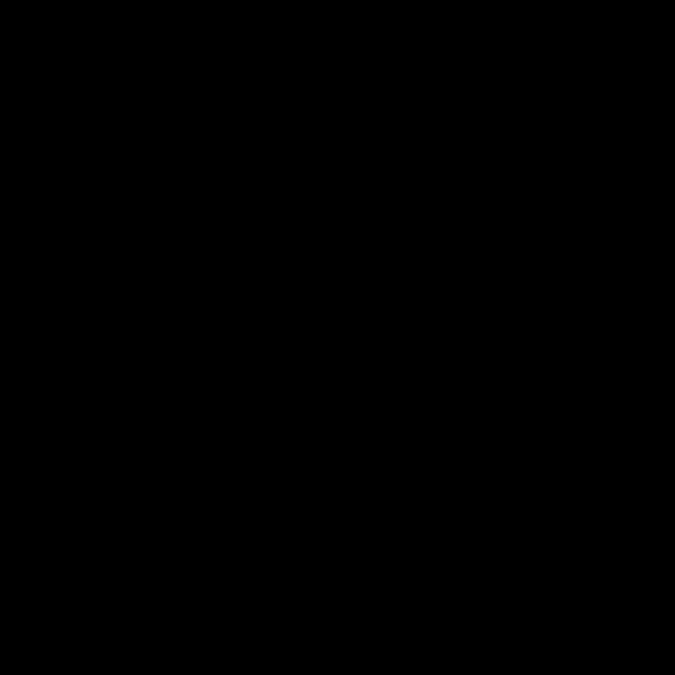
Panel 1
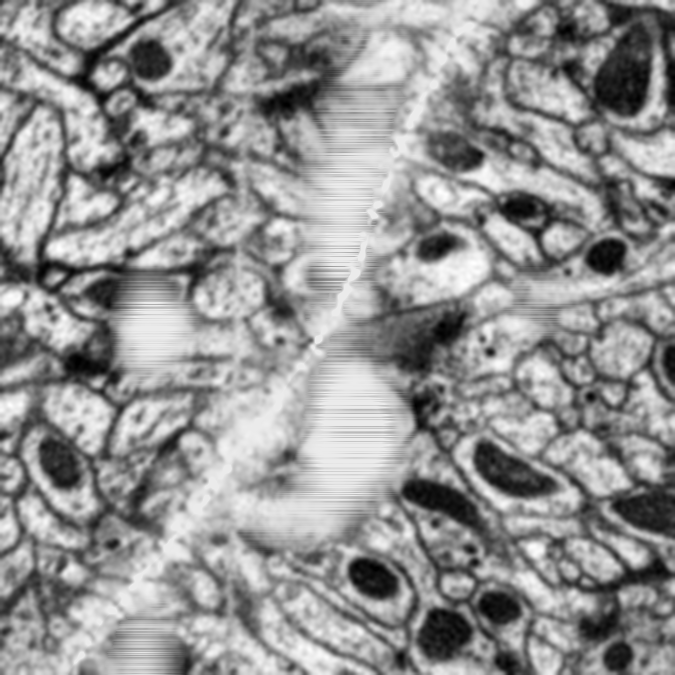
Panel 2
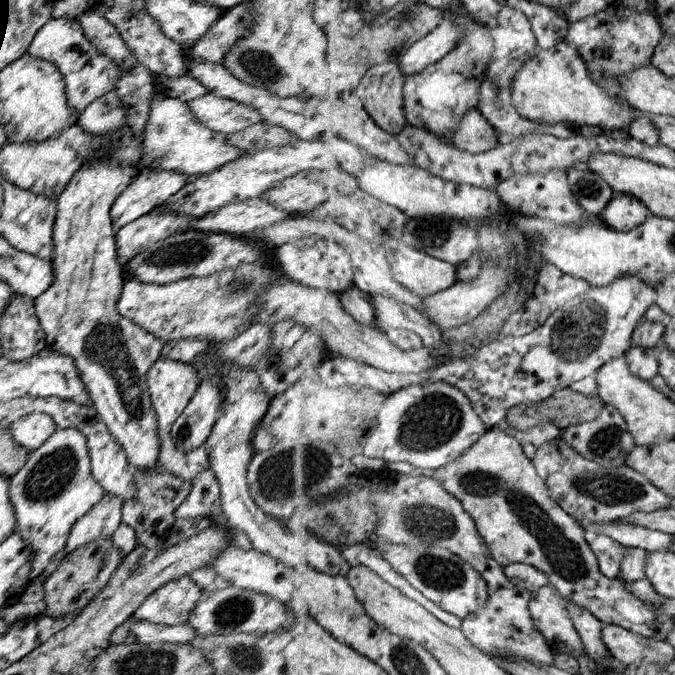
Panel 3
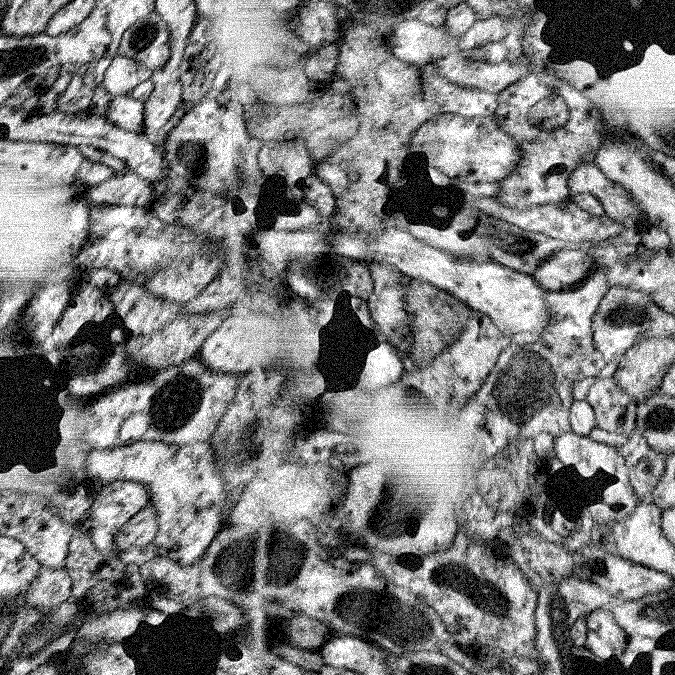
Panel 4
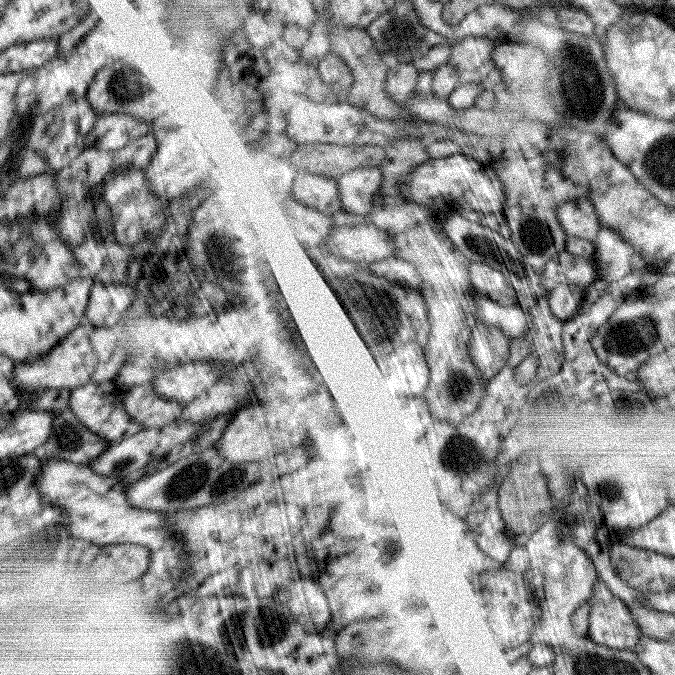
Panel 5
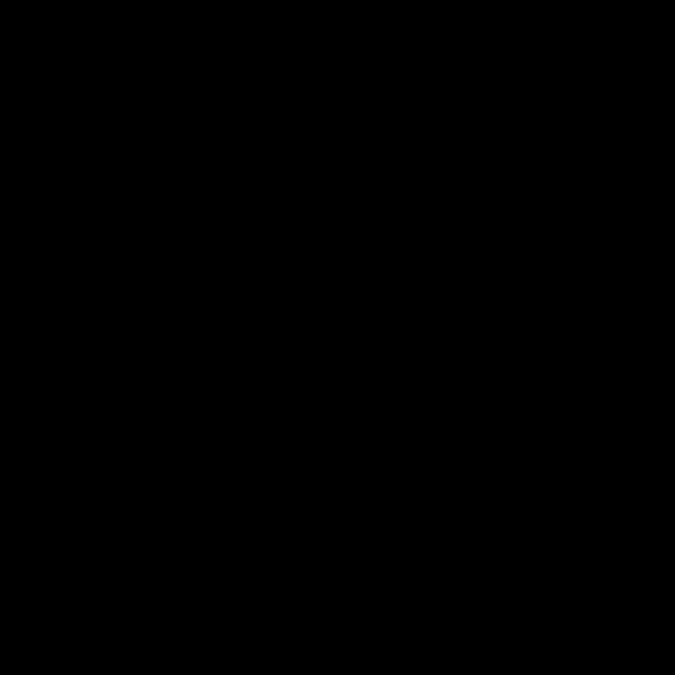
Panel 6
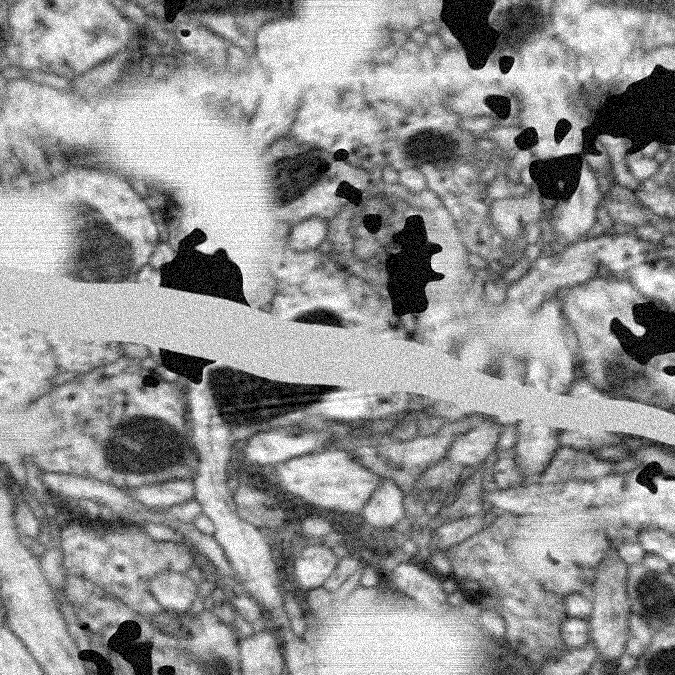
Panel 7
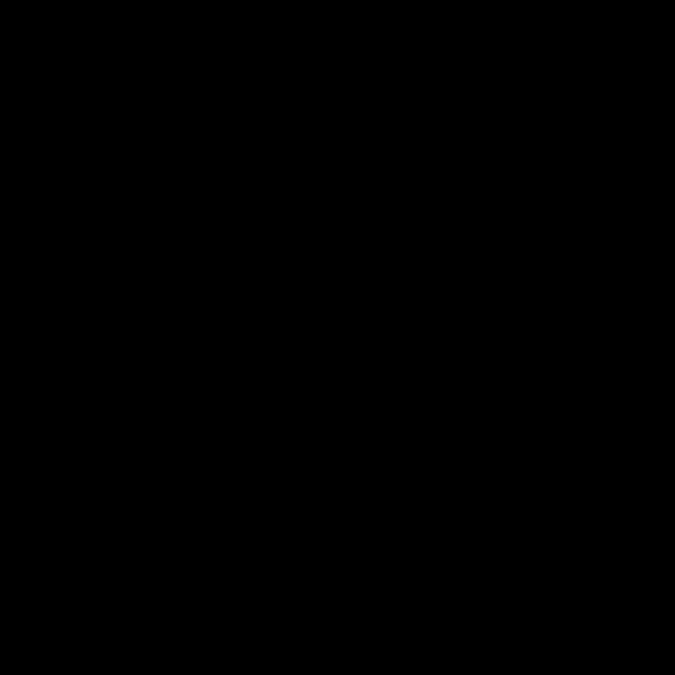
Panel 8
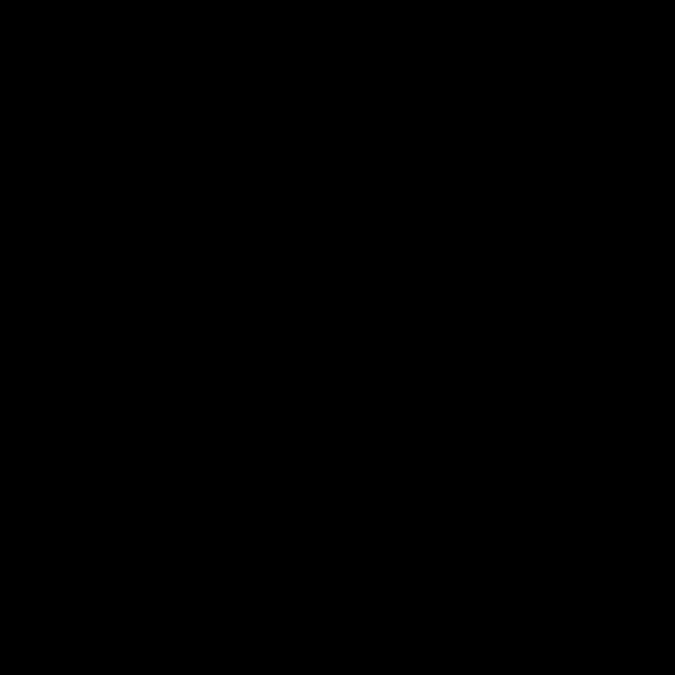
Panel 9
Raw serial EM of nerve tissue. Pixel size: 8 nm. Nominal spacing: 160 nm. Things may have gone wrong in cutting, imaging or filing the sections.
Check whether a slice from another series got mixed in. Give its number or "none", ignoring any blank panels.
7

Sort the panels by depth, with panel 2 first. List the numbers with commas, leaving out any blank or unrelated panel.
2, 3, 4, 5

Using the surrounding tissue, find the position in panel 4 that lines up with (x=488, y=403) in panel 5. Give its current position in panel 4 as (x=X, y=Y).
(x=454, y=362)

